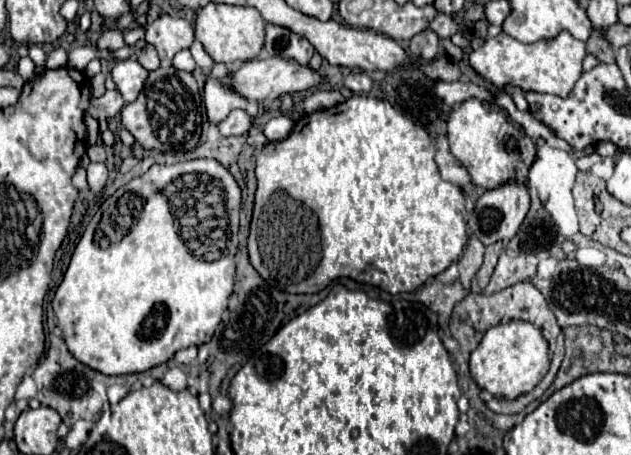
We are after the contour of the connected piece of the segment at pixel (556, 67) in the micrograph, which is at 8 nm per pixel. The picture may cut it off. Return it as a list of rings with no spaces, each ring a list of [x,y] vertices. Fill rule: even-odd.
[[[501,32],[497,38],[487,38],[479,48],[475,48],[469,54],[469,62],[477,74],[481,74],[499,90],[513,86],[525,92],[533,90],[565,98],[581,76],[581,62],[585,56],[585,44],[573,38],[569,32],[561,32],[557,38],[539,40],[535,44],[521,44],[519,40]]]

